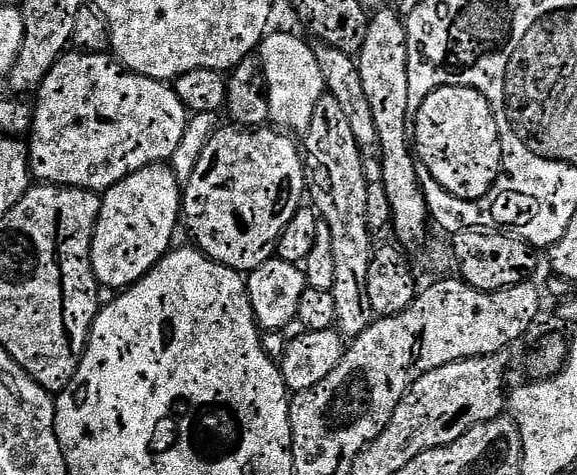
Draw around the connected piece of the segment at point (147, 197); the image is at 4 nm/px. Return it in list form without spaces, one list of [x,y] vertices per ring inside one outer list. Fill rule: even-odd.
[[[165,161],[147,165],[104,192],[91,249],[93,272],[102,288],[128,289],[132,287],[174,246],[173,234],[176,233],[177,227],[179,231],[179,220],[183,215],[181,209],[183,183],[180,178],[177,180],[176,173],[169,166],[170,164]]]

